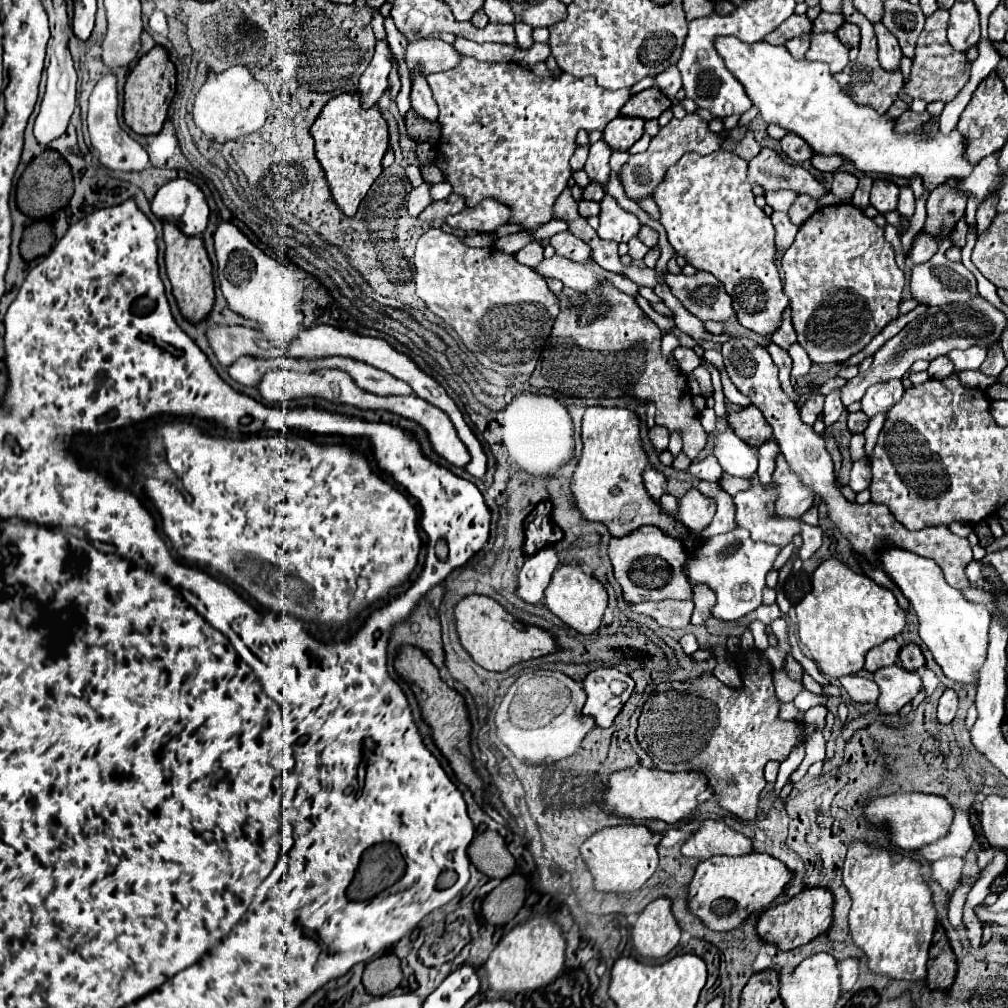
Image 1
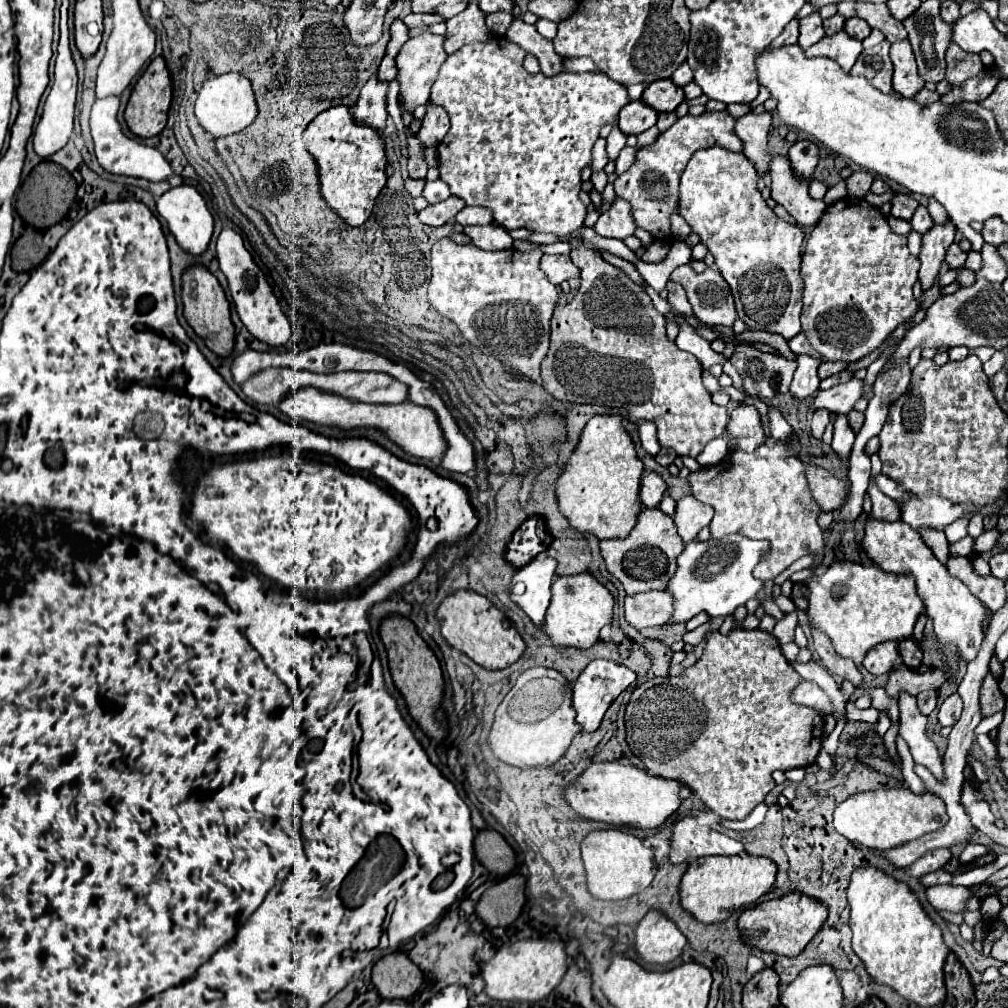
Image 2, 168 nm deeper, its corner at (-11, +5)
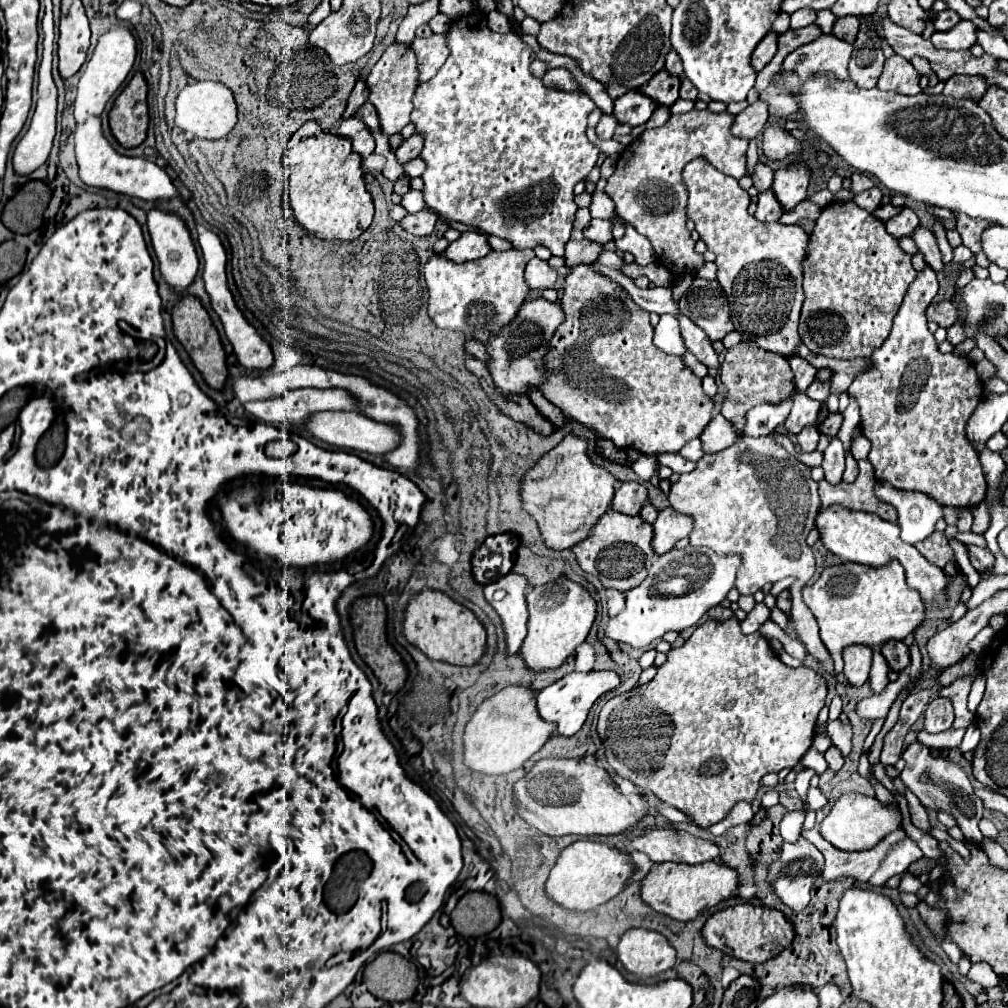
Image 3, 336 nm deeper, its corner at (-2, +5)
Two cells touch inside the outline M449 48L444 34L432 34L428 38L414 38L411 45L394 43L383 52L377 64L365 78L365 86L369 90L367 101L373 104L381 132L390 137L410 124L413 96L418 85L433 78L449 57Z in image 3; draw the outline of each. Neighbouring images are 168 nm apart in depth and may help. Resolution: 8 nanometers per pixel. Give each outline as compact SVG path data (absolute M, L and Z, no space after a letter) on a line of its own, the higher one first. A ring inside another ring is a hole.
M432 34L428 38L414 38L411 50L415 53L418 65L418 85L433 78L449 57L449 48L444 34Z
M399 43L390 44L366 76L365 86L369 90L367 101L375 107L381 132L385 136L400 133L407 124L410 124L413 96L418 88L418 76L418 65L411 45Z

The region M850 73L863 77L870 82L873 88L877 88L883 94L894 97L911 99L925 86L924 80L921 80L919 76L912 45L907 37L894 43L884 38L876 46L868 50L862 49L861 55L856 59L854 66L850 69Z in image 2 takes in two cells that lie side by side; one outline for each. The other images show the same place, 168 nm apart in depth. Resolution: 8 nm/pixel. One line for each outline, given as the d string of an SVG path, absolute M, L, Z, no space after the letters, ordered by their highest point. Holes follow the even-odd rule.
M908 38L891 43L889 55L893 65L894 90L902 94L903 98L913 98L925 83L919 76L915 55Z
M884 38L882 42L870 49L862 49L861 55L856 59L850 73L868 80L873 88L877 88L883 94L894 97L902 97L902 94L894 90L893 65L889 55L891 42Z

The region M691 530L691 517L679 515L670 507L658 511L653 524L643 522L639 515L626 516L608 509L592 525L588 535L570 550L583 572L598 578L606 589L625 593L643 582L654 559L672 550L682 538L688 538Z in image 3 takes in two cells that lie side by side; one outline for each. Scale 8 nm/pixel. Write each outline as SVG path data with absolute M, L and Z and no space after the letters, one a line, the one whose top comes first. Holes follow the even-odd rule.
M667 507L658 511L657 519L652 524L651 546L655 555L662 556L679 542L688 538L692 530L692 519L689 516L679 515L675 509Z
M608 509L592 525L588 535L570 550L583 572L598 578L606 589L625 593L643 582L651 563L658 558L651 546L652 532L652 524L643 522L639 515L626 516Z

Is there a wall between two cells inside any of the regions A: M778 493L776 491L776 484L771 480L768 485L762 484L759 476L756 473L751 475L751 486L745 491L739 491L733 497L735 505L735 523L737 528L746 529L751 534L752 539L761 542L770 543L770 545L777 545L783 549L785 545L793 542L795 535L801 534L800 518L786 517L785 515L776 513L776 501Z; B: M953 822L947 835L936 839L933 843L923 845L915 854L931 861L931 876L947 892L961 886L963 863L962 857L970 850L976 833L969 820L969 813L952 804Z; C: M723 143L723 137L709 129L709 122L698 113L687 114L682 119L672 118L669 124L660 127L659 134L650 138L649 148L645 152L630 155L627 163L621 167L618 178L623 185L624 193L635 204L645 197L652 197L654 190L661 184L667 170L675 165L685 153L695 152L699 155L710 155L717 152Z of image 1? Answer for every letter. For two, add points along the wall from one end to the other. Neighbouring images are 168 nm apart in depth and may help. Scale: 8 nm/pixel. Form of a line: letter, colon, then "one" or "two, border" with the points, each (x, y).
A: one
B: two, border (961, 858), (956, 855), (948, 855), (931, 862)
C: one

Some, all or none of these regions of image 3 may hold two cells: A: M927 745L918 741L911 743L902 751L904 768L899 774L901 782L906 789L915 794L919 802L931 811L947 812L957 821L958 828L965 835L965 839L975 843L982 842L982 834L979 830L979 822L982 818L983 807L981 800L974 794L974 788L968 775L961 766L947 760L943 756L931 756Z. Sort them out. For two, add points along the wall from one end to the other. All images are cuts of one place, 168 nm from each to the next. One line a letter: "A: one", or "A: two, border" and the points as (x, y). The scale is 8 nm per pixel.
A: one

